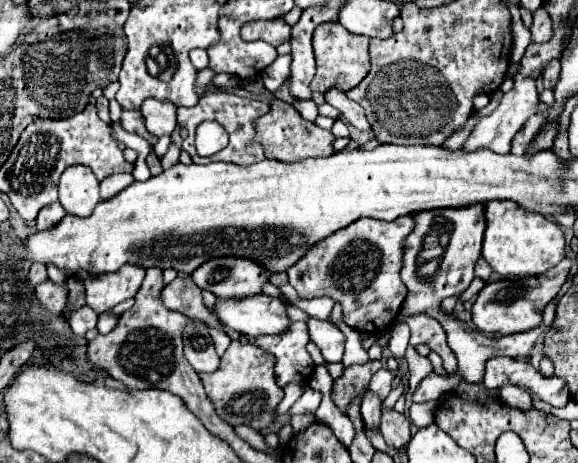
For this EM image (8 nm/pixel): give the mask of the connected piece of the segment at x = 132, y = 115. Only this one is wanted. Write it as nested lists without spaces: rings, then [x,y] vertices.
[[[122,110],[120,124],[122,124],[124,130],[134,132],[134,134],[146,138],[150,144],[156,144],[156,138],[154,138],[152,134],[148,134],[148,130],[146,130],[146,126],[144,126],[144,118],[142,118],[140,110]]]

